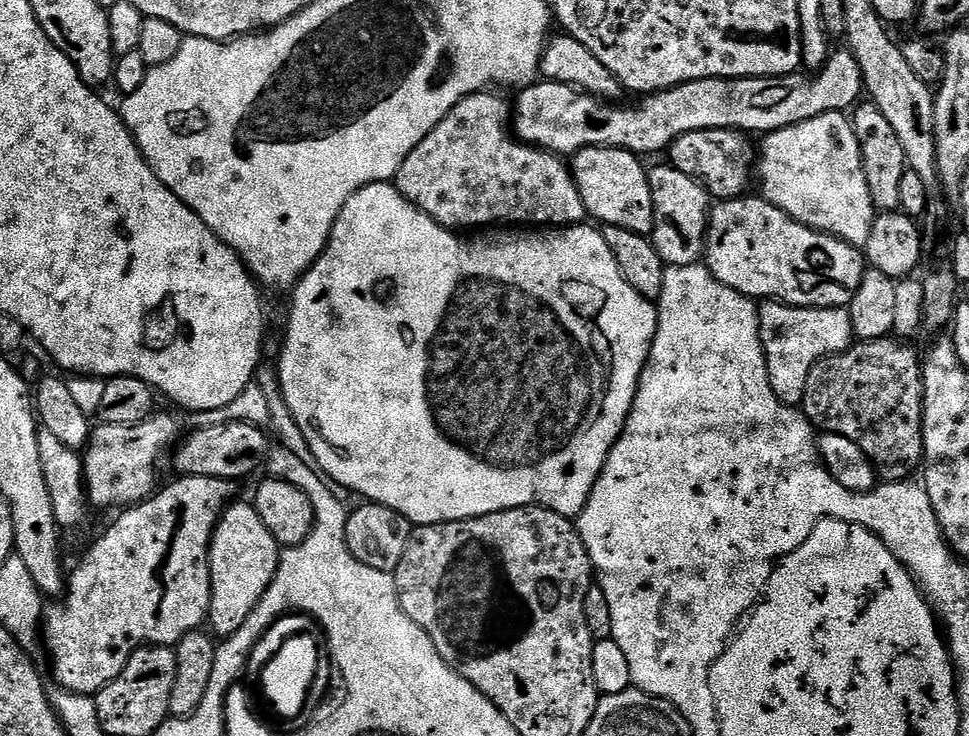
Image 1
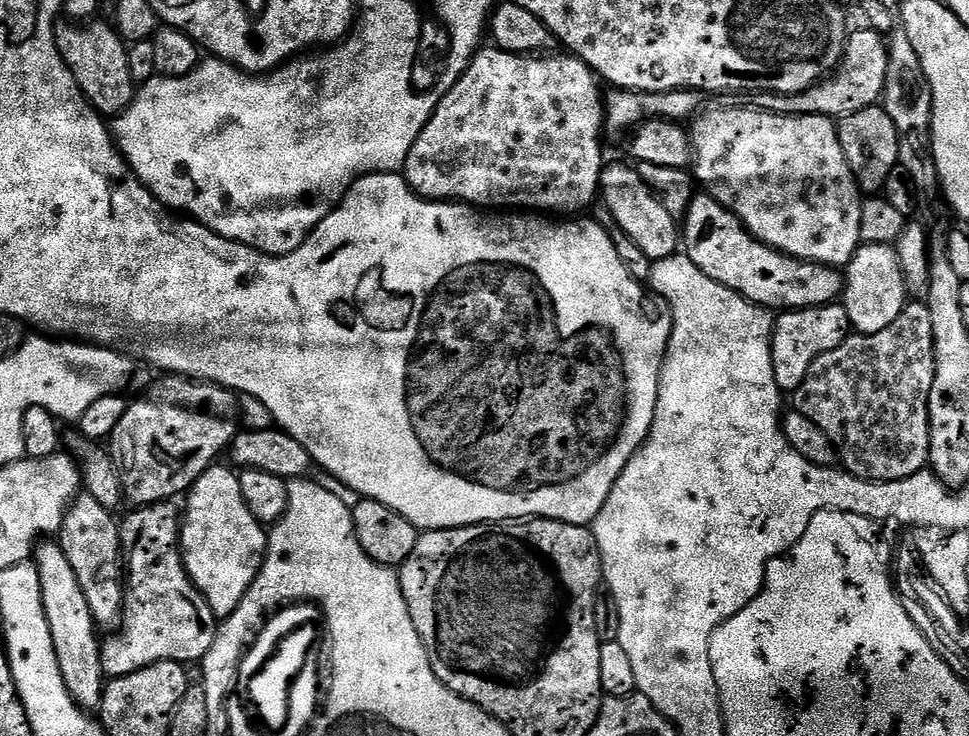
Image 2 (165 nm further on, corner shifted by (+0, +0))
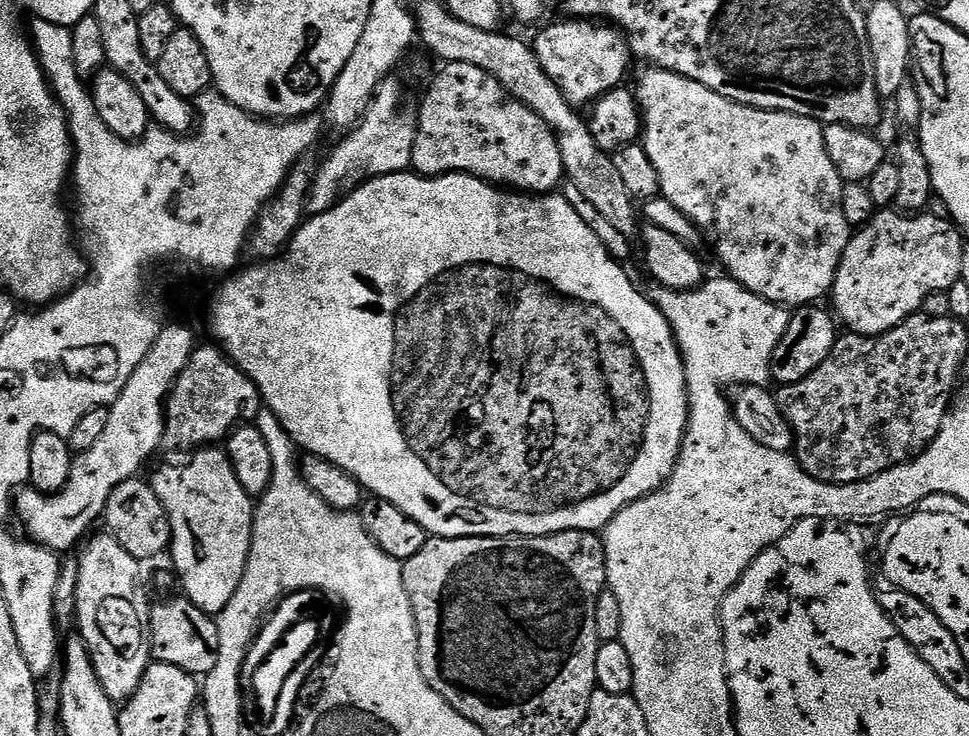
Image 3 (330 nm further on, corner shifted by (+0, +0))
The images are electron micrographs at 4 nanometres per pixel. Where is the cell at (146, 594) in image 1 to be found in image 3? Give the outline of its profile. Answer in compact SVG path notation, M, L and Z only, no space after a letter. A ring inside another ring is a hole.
M177 594L169 604L153 603L152 614L152 658L153 661L178 666L191 676L209 676L218 662L218 626L213 617L206 615L187 596Z

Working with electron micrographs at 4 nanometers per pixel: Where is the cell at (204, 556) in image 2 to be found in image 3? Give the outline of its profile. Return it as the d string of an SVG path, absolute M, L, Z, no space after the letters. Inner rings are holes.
M209 446L207 448L201 448L193 451L190 459L192 459L192 461L190 461L189 464L168 464L165 468L158 469L153 476L150 476L150 483L158 498L164 504L165 510L168 512L169 526L172 527L170 555L172 554L173 566L171 565L171 567L178 577L178 584L181 584L181 586L184 587L181 588L183 595L187 596L190 602L194 602L194 606L198 606L198 610L202 610L206 615L215 618L220 615L222 610L226 610L230 598L234 598L234 590L238 590L238 582L242 582L242 574L246 570L246 562L248 561L250 546L252 545L254 500L253 497L246 494L246 490L242 490L242 485L239 484L238 477L234 475L234 466L230 466L228 453L223 447Z

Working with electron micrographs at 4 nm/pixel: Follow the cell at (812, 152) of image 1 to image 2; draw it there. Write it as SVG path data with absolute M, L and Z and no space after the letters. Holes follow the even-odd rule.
M712 108L701 111L690 124L694 180L707 195L740 219L755 240L787 256L843 269L860 249L862 193L842 154L836 124L827 116L779 116L753 108Z

